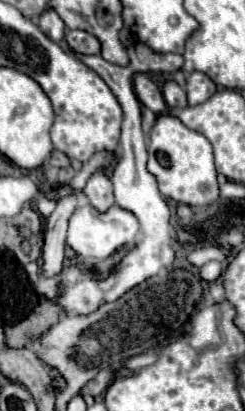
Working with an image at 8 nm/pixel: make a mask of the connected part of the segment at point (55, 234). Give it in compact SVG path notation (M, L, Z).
M75 195L59 199L57 209L49 217L45 225L45 245L43 245L43 263L39 267L43 277L55 277L61 273L61 265L65 261L65 235L67 235L67 221L77 207Z

